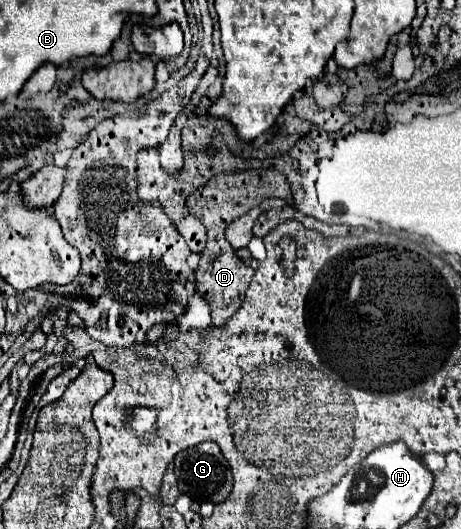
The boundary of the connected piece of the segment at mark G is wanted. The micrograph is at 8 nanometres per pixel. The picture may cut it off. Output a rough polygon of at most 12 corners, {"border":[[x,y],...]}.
{"border":[[215,442],[175,456],[177,486],[195,502],[223,502],[231,466]]}

